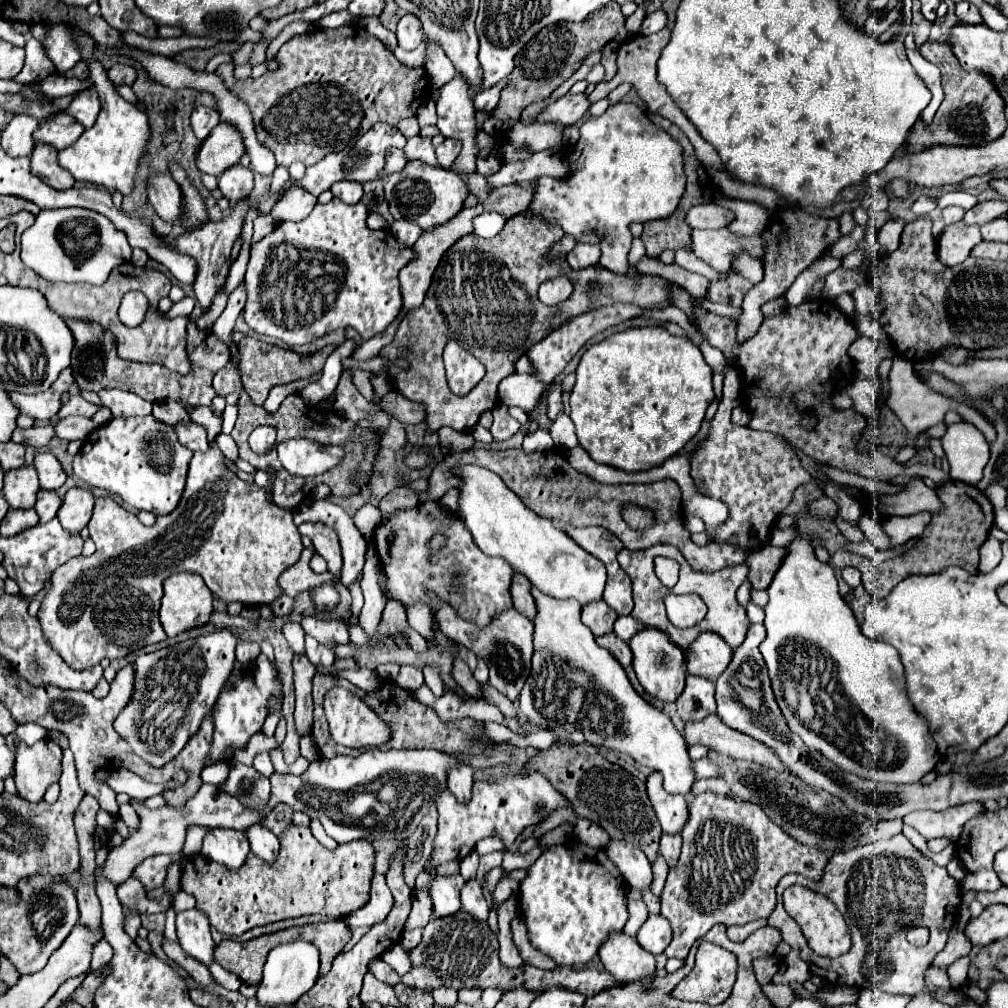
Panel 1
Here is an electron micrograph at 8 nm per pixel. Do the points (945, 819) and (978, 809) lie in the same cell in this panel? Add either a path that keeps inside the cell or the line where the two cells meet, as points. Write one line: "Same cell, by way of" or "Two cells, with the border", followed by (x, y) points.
Same cell, by way of (960, 816)

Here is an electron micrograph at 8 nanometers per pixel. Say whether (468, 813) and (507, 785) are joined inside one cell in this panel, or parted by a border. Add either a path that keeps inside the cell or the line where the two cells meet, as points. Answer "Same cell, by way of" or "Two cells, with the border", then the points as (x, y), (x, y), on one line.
Same cell, by way of (484, 794)

